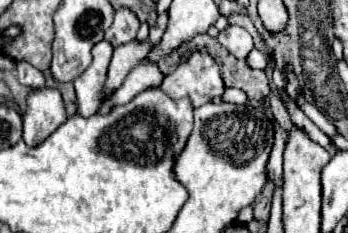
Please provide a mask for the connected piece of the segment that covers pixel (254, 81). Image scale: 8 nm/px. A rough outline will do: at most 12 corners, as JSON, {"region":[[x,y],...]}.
{"region":[[210,35],[160,59],[164,75],[194,51],[206,49],[220,65],[226,87],[246,91],[248,99],[268,107],[266,73],[236,59]]}

